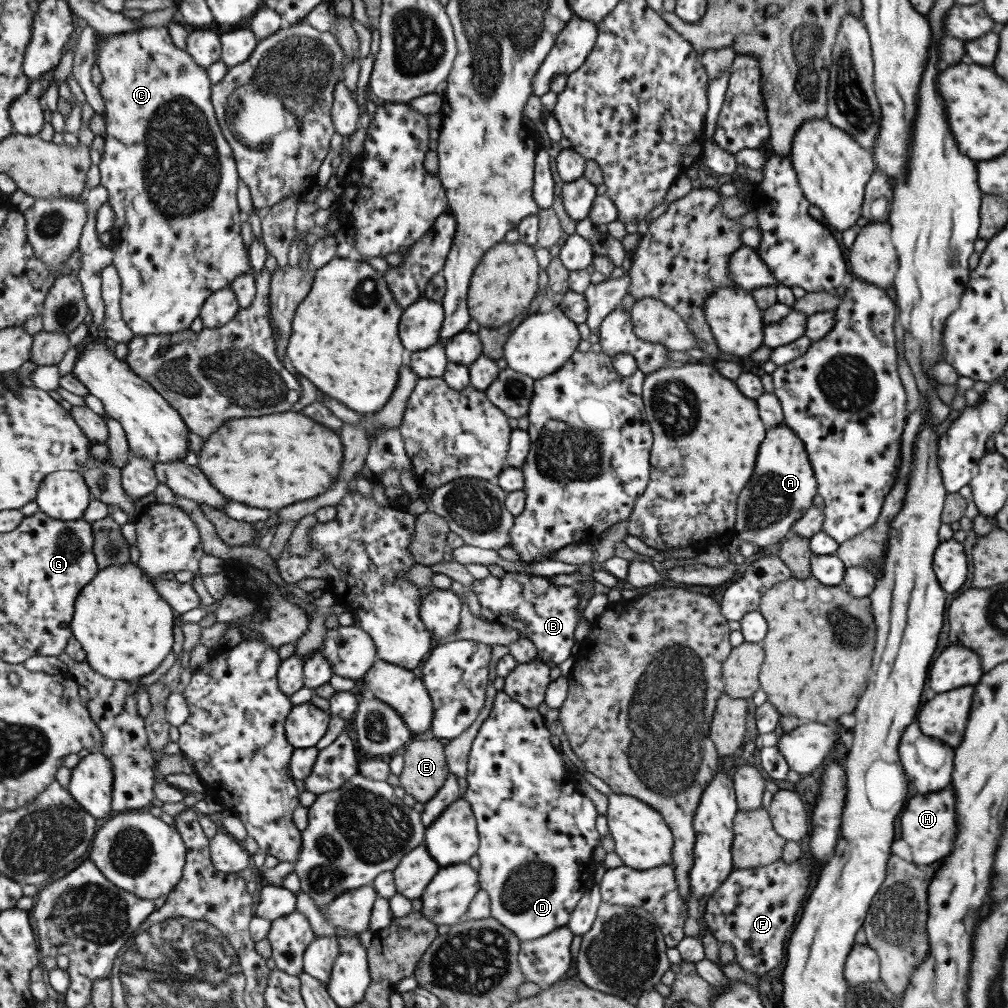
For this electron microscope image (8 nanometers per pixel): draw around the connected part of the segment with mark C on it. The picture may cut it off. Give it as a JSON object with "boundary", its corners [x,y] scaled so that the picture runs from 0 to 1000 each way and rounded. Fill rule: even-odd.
{"boundary":[[[165,26],[144,27],[135,31],[118,34],[101,34],[96,31],[96,36],[104,37],[96,50],[96,62],[102,80],[99,83],[99,92],[104,98],[105,134],[104,148],[98,162],[98,172],[95,179],[108,189],[107,201],[115,212],[113,225],[109,228],[110,245],[114,249],[113,263],[118,269],[121,278],[121,313],[130,328],[134,332],[162,332],[175,331],[186,328],[189,321],[198,314],[203,299],[216,288],[227,286],[228,282],[239,272],[251,271],[249,252],[243,247],[241,234],[239,234],[239,221],[242,213],[235,202],[235,188],[239,183],[236,169],[236,160],[230,142],[223,137],[214,108],[210,102],[210,78],[206,68],[194,63],[194,60],[175,45],[171,34]]]}

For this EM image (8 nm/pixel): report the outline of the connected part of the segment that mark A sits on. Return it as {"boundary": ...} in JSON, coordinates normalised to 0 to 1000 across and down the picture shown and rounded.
{"boundary":[[[778,420],[764,425],[760,428],[759,435],[753,442],[751,466],[747,466],[746,473],[741,477],[737,486],[734,486],[730,494],[730,515],[728,518],[730,533],[743,538],[752,546],[758,544],[758,542],[771,540],[784,529],[787,519],[806,501],[805,496],[807,496],[809,490],[810,476],[807,473],[802,452],[795,437]]]}

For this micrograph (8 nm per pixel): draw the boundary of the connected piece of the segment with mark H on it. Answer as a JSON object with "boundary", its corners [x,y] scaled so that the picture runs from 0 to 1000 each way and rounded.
{"boundary":[[[942,779],[930,786],[909,787],[899,793],[893,805],[892,819],[894,833],[903,841],[908,859],[922,859],[925,855],[936,853],[945,842],[945,832],[949,826],[947,819],[946,786]]]}

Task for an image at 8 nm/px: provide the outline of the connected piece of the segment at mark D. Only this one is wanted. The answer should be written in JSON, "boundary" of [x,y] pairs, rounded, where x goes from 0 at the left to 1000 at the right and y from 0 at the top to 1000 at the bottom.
{"boundary":[[[500,685],[493,687],[486,709],[479,715],[476,726],[468,740],[464,769],[462,770],[464,782],[459,789],[459,792],[467,797],[474,815],[477,831],[476,846],[474,847],[477,852],[477,862],[474,864],[476,879],[478,883],[486,887],[488,910],[500,916],[518,934],[531,933],[547,927],[550,923],[563,919],[563,915],[567,913],[567,907],[570,905],[571,899],[575,897],[575,893],[580,889],[580,885],[590,880],[590,871],[588,869],[590,869],[592,861],[596,859],[596,856],[588,853],[588,845],[596,837],[597,832],[596,827],[590,821],[594,806],[592,806],[588,794],[582,792],[572,782],[574,780],[572,772],[561,760],[559,746],[549,740],[547,728],[548,725],[545,718],[534,703],[526,703],[520,698],[513,696],[512,693],[507,692]]]}

